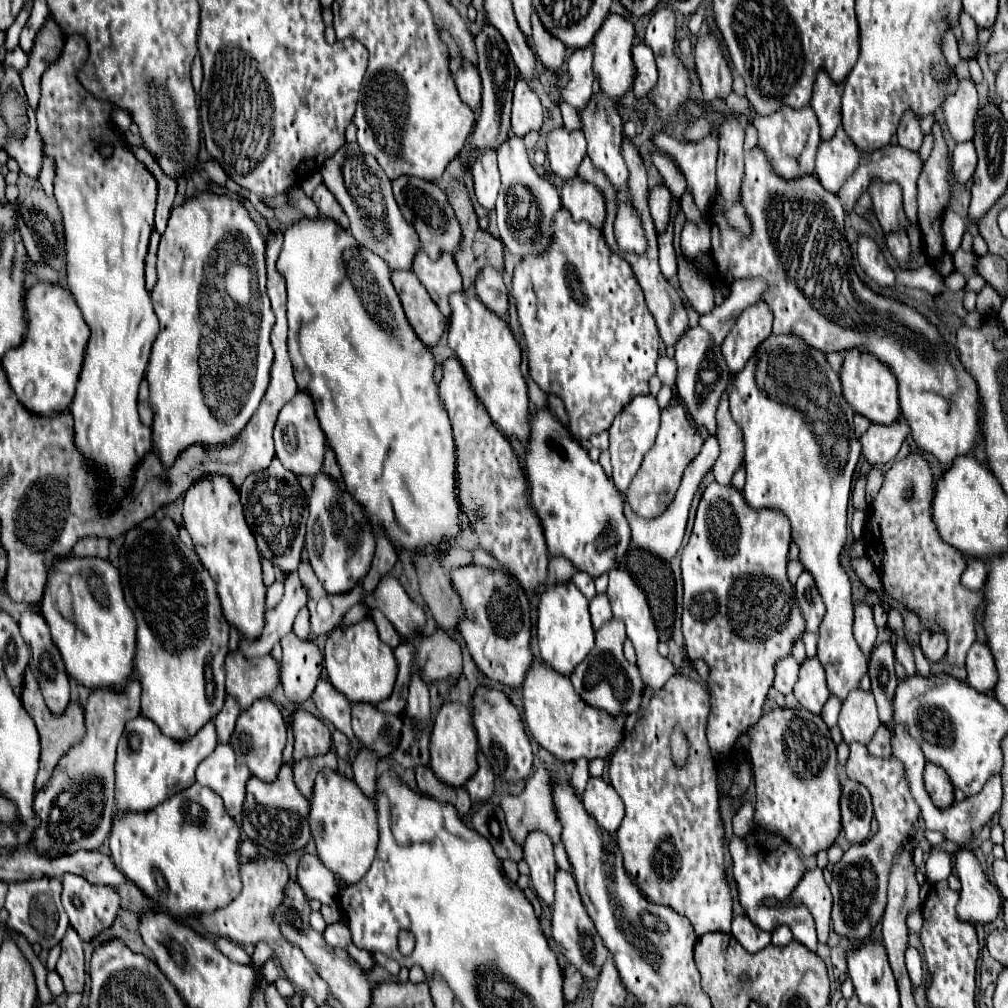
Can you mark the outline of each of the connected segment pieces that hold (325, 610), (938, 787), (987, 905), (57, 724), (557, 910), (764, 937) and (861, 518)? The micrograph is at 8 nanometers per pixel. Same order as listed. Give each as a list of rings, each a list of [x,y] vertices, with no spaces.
[[[301,563],[299,565],[299,577],[303,581],[303,585],[307,587],[309,593],[309,623],[311,623],[311,635],[319,637],[325,633],[331,633],[335,629],[335,625],[339,623],[341,615],[351,607],[361,603],[363,593],[361,593],[361,585],[355,585],[349,593],[343,595],[329,595],[325,593],[323,585],[317,581],[313,569],[309,569],[309,563]]]
[[[935,763],[925,765],[925,787],[927,787],[927,793],[933,801],[933,805],[937,805],[939,809],[947,809],[949,805],[955,803],[953,783],[951,783],[949,775]]]
[[[961,849],[955,859],[955,869],[963,885],[959,891],[961,897],[955,905],[957,919],[973,925],[993,923],[1001,909],[1001,897],[997,887],[985,877],[977,857],[971,851]]]
[[[27,671],[27,679],[25,679],[25,689],[23,689],[23,695],[21,695],[21,703],[25,707],[25,711],[33,717],[33,723],[37,727],[37,733],[39,733],[39,739],[41,739],[41,757],[39,757],[39,773],[37,773],[37,791],[45,785],[45,781],[51,777],[53,773],[53,767],[57,765],[57,761],[65,755],[65,751],[81,741],[81,737],[85,735],[85,723],[83,723],[83,709],[79,703],[69,703],[69,707],[65,709],[63,715],[53,715],[49,713],[43,697],[41,697],[41,691],[39,691],[39,685],[35,683],[35,677],[31,671]]]
[[[557,869],[555,873],[555,903],[553,903],[553,917],[551,917],[551,927],[553,927],[553,939],[557,941],[561,953],[567,957],[569,963],[573,963],[585,979],[597,979],[601,973],[601,967],[607,959],[607,947],[603,945],[591,917],[587,915],[577,885],[575,877],[563,869]]]
[[[735,917],[731,923],[731,935],[741,943],[749,953],[757,953],[759,949],[771,943],[771,933],[757,929],[747,917]]]
[[[859,509],[853,511],[853,517],[851,517],[851,531],[853,531],[853,537],[855,537],[855,539],[861,539],[861,537],[863,537],[865,519],[867,519],[867,511],[859,511]]]

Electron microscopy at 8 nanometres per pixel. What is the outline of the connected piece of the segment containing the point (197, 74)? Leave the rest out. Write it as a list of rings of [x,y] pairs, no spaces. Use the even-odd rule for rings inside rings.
[[[197,55],[194,60],[191,69],[191,79],[192,79],[194,91],[198,95],[203,81],[203,68],[202,68],[201,58],[199,55]]]

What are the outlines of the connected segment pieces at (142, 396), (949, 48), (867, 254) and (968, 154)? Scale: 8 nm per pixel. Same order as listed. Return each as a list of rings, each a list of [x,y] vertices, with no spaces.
[[[143,379],[141,383],[141,389],[139,389],[139,415],[141,415],[141,421],[149,427],[151,425],[151,407],[149,407],[149,389],[147,389],[147,381]]]
[[[948,31],[947,34],[943,37],[942,42],[942,51],[950,64],[950,66],[955,67],[961,57],[958,51],[957,39],[953,31]]]
[[[859,235],[859,249],[857,249],[857,259],[859,267],[881,287],[891,287],[893,285],[893,271],[887,267],[881,249],[877,243],[867,237]]]
[[[957,143],[951,153],[951,179],[953,185],[963,185],[971,179],[973,169],[977,165],[977,153],[973,149],[973,143]]]

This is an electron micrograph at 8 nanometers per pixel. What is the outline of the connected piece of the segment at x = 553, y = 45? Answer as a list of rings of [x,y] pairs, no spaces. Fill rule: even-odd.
[[[533,13],[533,53],[549,73],[553,75],[561,73],[567,47],[561,41],[557,41],[553,35],[545,33],[545,29],[541,29],[541,23],[537,21],[535,13]]]

